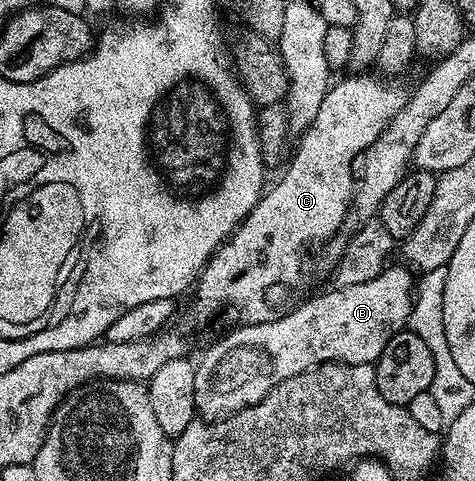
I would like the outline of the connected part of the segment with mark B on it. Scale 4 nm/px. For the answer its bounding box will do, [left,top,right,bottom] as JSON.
[194,266,414,421]

